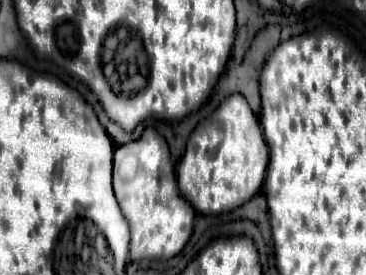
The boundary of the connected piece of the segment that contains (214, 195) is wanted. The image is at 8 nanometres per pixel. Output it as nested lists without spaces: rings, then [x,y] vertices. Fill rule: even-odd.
[[[230,94],[210,114],[206,124],[190,134],[186,152],[178,164],[180,192],[202,214],[228,212],[250,200],[262,188],[266,166],[268,146],[260,120],[242,94]]]

